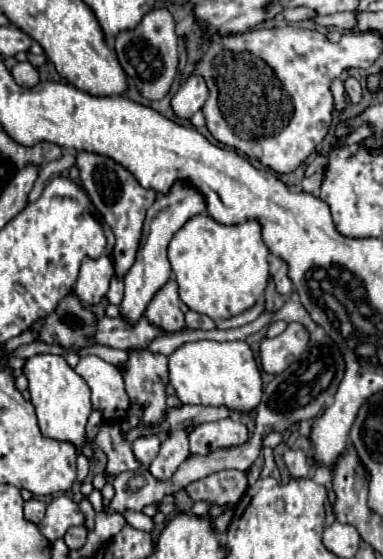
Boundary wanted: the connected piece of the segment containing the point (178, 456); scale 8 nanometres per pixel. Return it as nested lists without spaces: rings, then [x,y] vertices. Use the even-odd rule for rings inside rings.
[[[188,426],[185,431],[171,431],[161,443],[161,451],[153,459],[149,471],[161,479],[167,481],[175,469],[189,457],[189,443],[187,443],[187,434],[193,430],[193,426]]]

